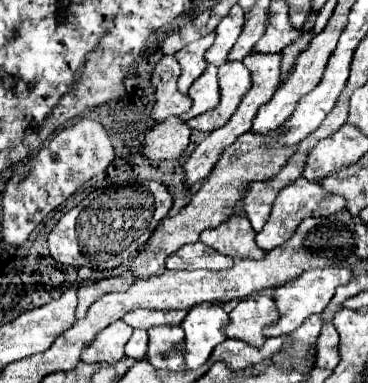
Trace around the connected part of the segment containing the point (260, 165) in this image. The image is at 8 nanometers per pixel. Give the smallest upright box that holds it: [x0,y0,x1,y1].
[76,130,298,318]

